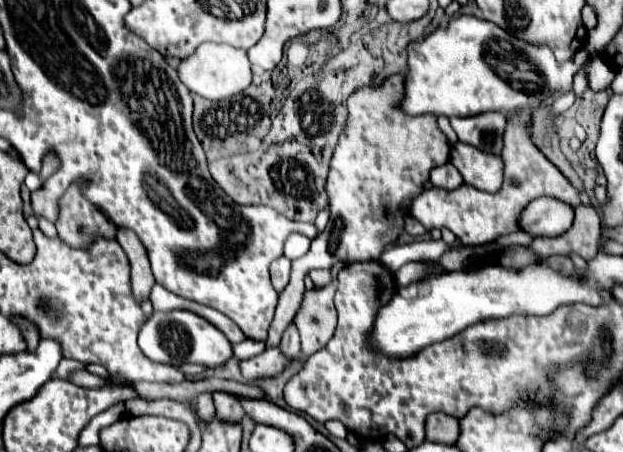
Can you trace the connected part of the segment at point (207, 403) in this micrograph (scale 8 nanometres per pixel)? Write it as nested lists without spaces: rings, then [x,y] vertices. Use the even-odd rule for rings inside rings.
[[[201,393],[199,399],[197,399],[197,407],[195,407],[195,413],[201,421],[211,421],[211,417],[215,417],[215,405],[213,405],[213,399],[209,393]]]

